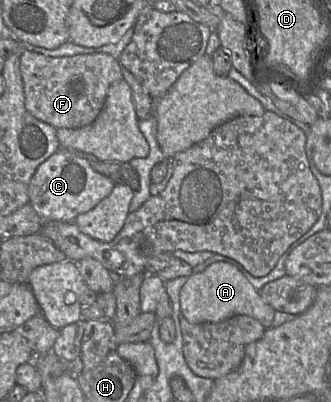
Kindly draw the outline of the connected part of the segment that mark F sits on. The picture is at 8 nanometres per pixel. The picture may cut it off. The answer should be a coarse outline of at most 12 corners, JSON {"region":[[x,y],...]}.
{"region":[[25,50],[27,111],[56,129],[92,124],[123,79],[106,53]]}

